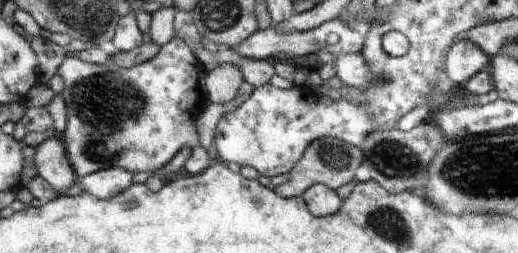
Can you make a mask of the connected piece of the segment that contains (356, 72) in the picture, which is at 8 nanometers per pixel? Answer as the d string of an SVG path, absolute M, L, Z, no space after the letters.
M360 52L339 55L334 65L336 65L335 75L340 77L346 86L356 86L363 91L372 80L376 80Z

